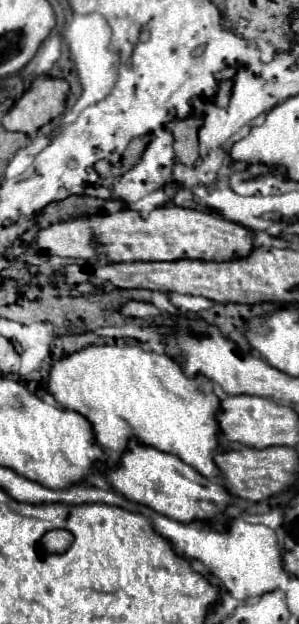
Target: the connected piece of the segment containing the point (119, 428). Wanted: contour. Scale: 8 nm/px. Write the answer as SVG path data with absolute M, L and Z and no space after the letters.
M86 346L52 364L48 376L48 392L62 408L74 410L88 418L96 442L112 452L124 452L128 438L134 436L152 448L180 456L206 478L220 474L212 462L212 454L218 448L218 426L214 416L220 410L220 402L212 392L212 384L190 380L182 368L166 354L146 352L138 346Z

